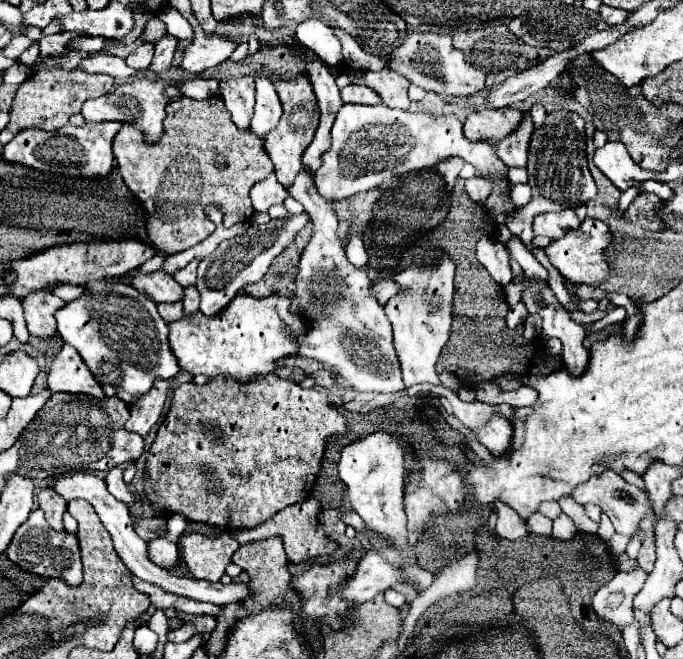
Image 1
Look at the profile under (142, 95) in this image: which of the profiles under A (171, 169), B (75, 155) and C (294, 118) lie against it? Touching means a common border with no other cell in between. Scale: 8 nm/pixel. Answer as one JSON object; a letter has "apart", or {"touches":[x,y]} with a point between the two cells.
{"A":{"touches":[142,130]},"B":{"touches":[99,121]},"C":"apart"}

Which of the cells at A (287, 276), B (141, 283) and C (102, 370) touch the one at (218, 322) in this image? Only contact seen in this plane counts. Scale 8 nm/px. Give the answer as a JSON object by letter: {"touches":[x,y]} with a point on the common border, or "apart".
{"A":{"touches":[263,297]},"B":"apart","C":{"touches":[171,347]}}

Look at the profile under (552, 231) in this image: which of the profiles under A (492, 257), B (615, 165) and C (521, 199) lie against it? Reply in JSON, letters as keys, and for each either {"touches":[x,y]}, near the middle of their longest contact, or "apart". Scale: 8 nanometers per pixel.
{"A":"apart","B":"apart","C":"apart"}

